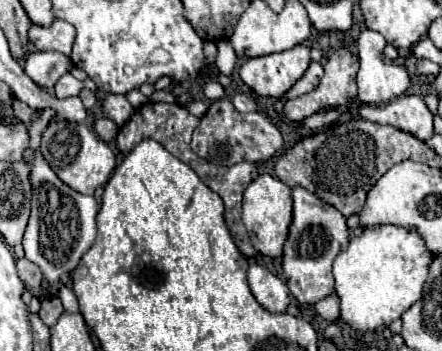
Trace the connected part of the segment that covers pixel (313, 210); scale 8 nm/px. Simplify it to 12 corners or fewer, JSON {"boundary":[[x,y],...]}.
{"boundary":[[292,188],[282,270],[298,302],[334,292],[332,262],[348,246],[344,216]]}

